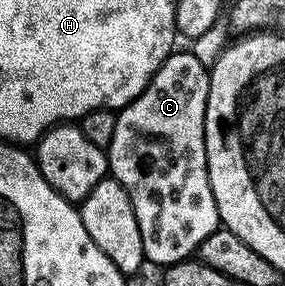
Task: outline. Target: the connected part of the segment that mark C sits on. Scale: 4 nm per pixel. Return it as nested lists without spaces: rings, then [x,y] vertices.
[[[172,52],[161,68],[157,68],[147,87],[116,113],[113,140],[105,148],[106,169],[111,169],[108,170],[110,177],[122,184],[133,204],[137,228],[141,228],[144,259],[158,268],[190,259],[205,236],[221,226],[217,204],[213,200],[213,188],[209,184],[205,152],[205,108],[211,76],[209,69],[192,52],[179,53]]]

